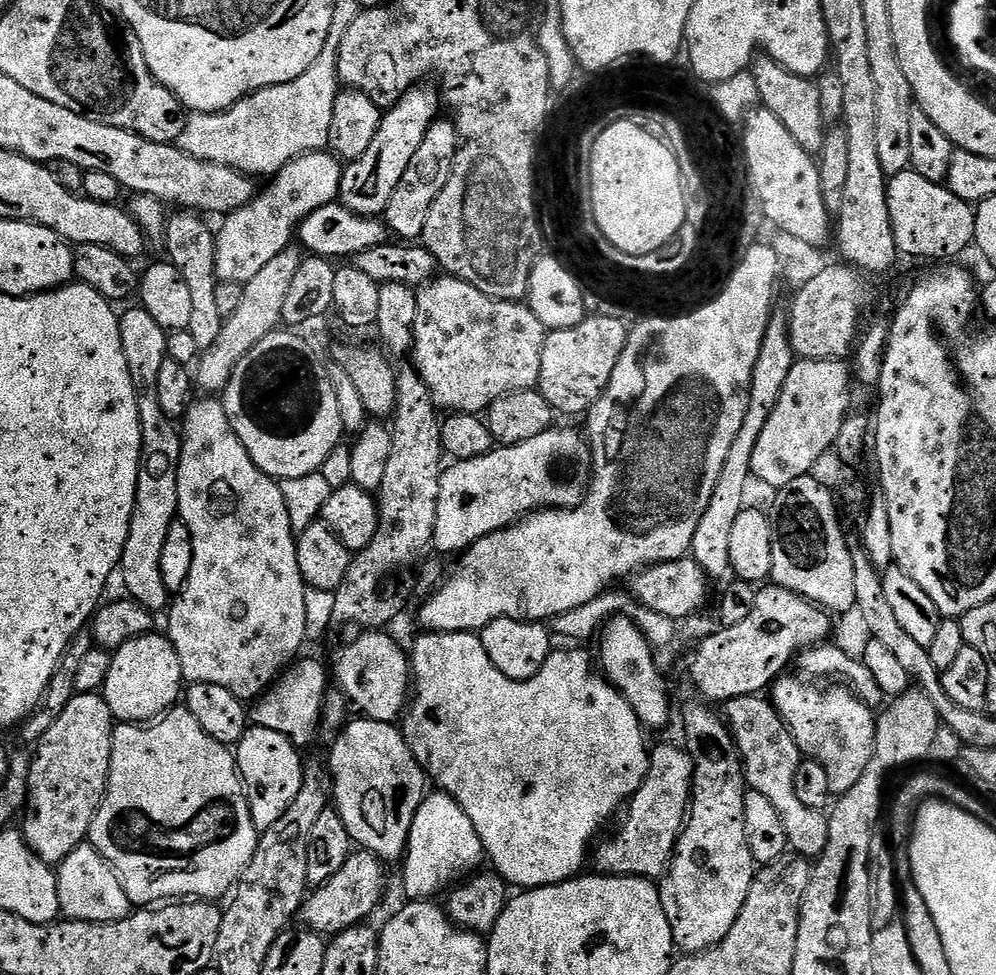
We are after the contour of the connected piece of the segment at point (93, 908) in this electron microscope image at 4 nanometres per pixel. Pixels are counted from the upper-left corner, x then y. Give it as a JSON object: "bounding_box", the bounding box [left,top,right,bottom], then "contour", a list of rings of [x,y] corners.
{"bounding_box":[55,842,134,924],"contour":[[[85,842],[64,859],[55,869],[58,886],[60,916],[65,920],[81,920],[95,924],[109,924],[125,920],[134,911],[134,905],[122,886],[120,876],[111,862],[91,843]]]}

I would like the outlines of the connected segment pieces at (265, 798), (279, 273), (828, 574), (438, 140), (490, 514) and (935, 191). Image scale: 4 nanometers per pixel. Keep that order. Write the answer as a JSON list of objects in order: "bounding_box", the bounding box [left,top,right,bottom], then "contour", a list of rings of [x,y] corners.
[{"bounding_box":[234,727,305,833],"contour":[[[249,727],[239,744],[235,745],[234,755],[236,769],[240,771],[240,779],[244,781],[244,792],[248,795],[248,805],[254,818],[257,833],[266,831],[286,810],[290,810],[290,802],[302,790],[305,761],[300,760],[301,749],[290,742],[278,730]]]},{"bounding_box":[194,246,305,394],"contour":[[[289,246],[282,250],[282,254],[275,256],[262,271],[254,274],[250,282],[246,282],[242,290],[240,305],[234,309],[234,314],[224,318],[222,334],[218,334],[218,342],[214,346],[203,349],[198,363],[194,368],[194,384],[204,394],[220,394],[227,388],[232,372],[266,338],[277,331],[282,324],[282,306],[286,302],[286,293],[294,283],[294,274],[298,274],[298,266],[304,261],[305,253],[299,247]]]},{"bounding_box":[770,475,856,614],"contour":[[[810,475],[802,478],[794,478],[794,482],[790,482],[786,486],[782,486],[772,500],[772,508],[770,507],[770,519],[772,521],[772,574],[770,577],[771,583],[777,584],[779,588],[790,590],[794,594],[798,594],[802,598],[809,600],[811,604],[819,604],[821,608],[829,613],[837,614],[836,612],[851,613],[856,606],[854,598],[854,562],[850,558],[850,550],[848,549],[849,537],[844,536],[844,528],[840,525],[840,516],[836,513],[838,510],[838,500],[831,488],[822,485],[821,482],[815,481]]]},{"bounding_box":[382,118,458,242],"contour":[[[437,118],[430,126],[430,130],[426,130],[426,138],[422,138],[422,146],[418,146],[414,158],[410,158],[410,166],[406,166],[406,174],[402,174],[402,182],[398,182],[394,194],[390,194],[390,202],[382,217],[389,233],[397,241],[416,242],[423,237],[426,218],[430,218],[430,206],[434,206],[434,198],[438,198],[446,182],[450,182],[450,170],[454,166],[458,144],[456,125],[451,119]]]},{"bounding_box":[432,426,590,554],"contour":[[[553,426],[548,432],[538,434],[538,438],[518,442],[518,446],[496,446],[485,456],[449,463],[440,477],[438,518],[434,518],[432,548],[435,551],[460,554],[478,542],[478,538],[509,528],[529,512],[546,508],[577,508],[585,498],[586,484],[576,477],[576,456],[587,457],[589,452],[590,445],[581,433],[579,436],[572,428]]]},{"bounding_box":[886,170,976,262],"contour":[[[911,170],[899,172],[888,177],[886,206],[890,206],[890,226],[894,230],[896,250],[901,257],[917,256],[920,260],[952,262],[955,256],[973,247],[976,239],[976,208],[958,198],[958,194],[951,192],[944,184],[930,182],[930,178],[922,178],[922,174]]]}]

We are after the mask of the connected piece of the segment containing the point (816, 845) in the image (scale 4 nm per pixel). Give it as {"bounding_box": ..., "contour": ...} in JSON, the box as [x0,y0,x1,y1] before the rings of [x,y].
{"bounding_box":[722,696,830,858],"contour":[[[743,696],[727,701],[722,715],[736,740],[736,749],[744,763],[744,778],[751,791],[762,794],[772,803],[782,818],[782,830],[786,830],[788,847],[805,858],[815,858],[826,850],[826,838],[830,838],[828,817],[824,812],[809,810],[794,790],[794,773],[798,770],[802,753],[790,730],[782,722],[771,699],[759,696]]]}

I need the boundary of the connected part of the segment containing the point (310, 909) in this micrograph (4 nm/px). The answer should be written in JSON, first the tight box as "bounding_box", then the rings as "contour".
{"bounding_box":[298,851,385,938],"contour":[[[353,851],[346,858],[346,866],[342,866],[330,882],[313,887],[305,896],[298,913],[299,923],[325,938],[339,936],[341,932],[363,925],[367,921],[364,919],[379,906],[384,896],[384,867],[385,861],[379,860],[374,853]]]}

